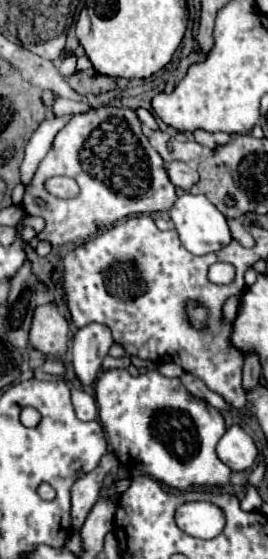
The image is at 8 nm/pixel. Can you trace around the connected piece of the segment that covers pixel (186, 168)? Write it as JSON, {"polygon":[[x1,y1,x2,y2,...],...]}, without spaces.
{"polygon":[[172,161,172,163,166,163,166,173,170,177,170,181,188,191,196,181,198,181,198,171,194,169,194,165,188,165,184,161]]}

